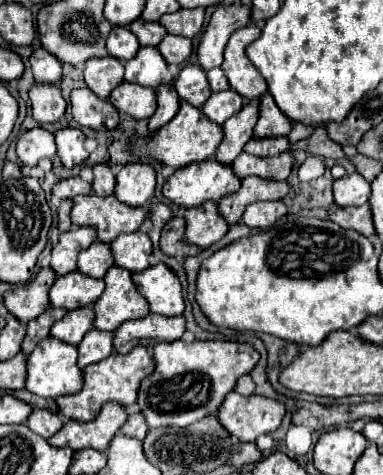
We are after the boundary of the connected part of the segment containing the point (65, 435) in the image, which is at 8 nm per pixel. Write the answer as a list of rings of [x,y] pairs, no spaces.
[[[108,402],[102,406],[100,414],[90,422],[66,420],[60,432],[48,438],[48,442],[52,446],[68,446],[72,450],[96,448],[100,452],[106,452],[108,444],[118,434],[126,418],[128,418],[128,412],[124,410],[124,406]]]

